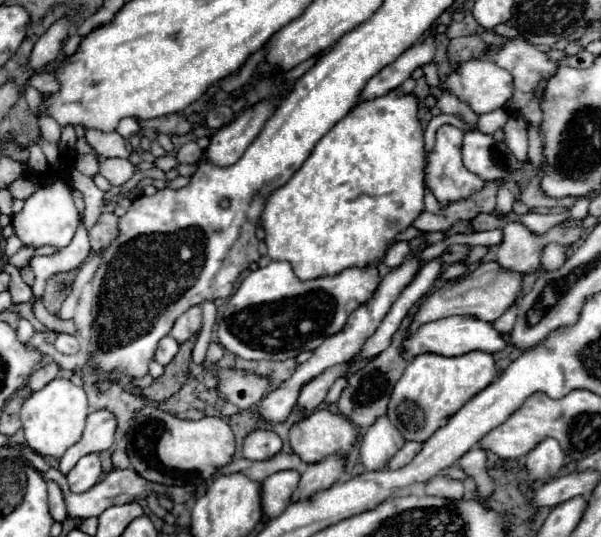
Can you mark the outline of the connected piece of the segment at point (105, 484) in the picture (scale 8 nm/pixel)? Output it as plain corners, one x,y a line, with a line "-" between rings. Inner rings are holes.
48,469
48,471
41,472
41,475
46,481
56,481
64,493
64,501
66,501
66,511
68,511
68,517
74,517
74,519
88,519
88,517
98,517
104,513
104,509
112,507
112,505
124,505
124,503
132,503
132,501
140,501
140,499
148,499
150,493
156,493
156,495
166,495
168,499
172,499
174,503
186,503
194,493
202,491
204,487
202,485
196,485
196,487
166,487
166,485
160,485
160,483
152,483
152,481
146,481
144,477
138,477
138,473
134,473
134,469
114,469
106,475
104,481
96,483
90,491
86,493
72,493
66,485
66,477
60,473
60,471
54,471
54,469

